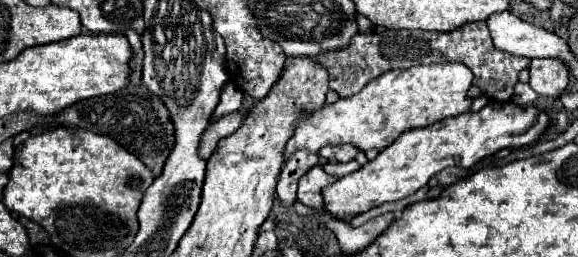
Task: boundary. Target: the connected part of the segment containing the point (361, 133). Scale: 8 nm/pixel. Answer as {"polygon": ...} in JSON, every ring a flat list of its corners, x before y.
{"polygon":[[460,62,390,70,388,74,368,82,360,94,354,94,352,98,340,98,332,106,324,106,312,114,312,118,304,118,296,128,294,138,288,140,286,158,290,158,300,148,318,152,328,144,352,144,362,152,370,148,384,150,394,142,394,138,398,138,398,134,406,130,424,128,444,118,468,112,474,102,468,96,470,86,472,72]]}

